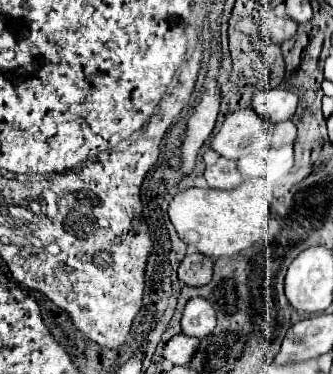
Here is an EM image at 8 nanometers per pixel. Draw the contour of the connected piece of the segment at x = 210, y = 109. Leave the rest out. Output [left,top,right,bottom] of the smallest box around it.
[181,88,221,176]

